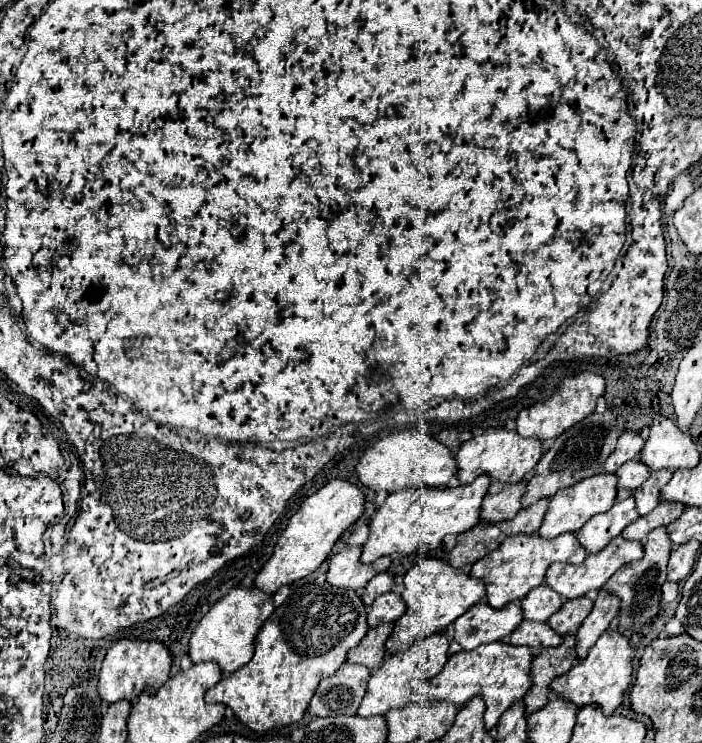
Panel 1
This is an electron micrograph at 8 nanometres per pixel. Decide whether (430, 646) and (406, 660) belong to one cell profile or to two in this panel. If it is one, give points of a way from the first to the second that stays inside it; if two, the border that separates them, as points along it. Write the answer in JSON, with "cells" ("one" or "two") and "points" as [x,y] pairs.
{"cells":"one","points":[[423,649]]}

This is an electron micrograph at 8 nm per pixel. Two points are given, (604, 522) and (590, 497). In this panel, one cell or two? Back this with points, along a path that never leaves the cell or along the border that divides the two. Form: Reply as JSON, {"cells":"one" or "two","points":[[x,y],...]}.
{"cells":"two","points":[[576,532],[591,517],[609,511],[616,502]]}

